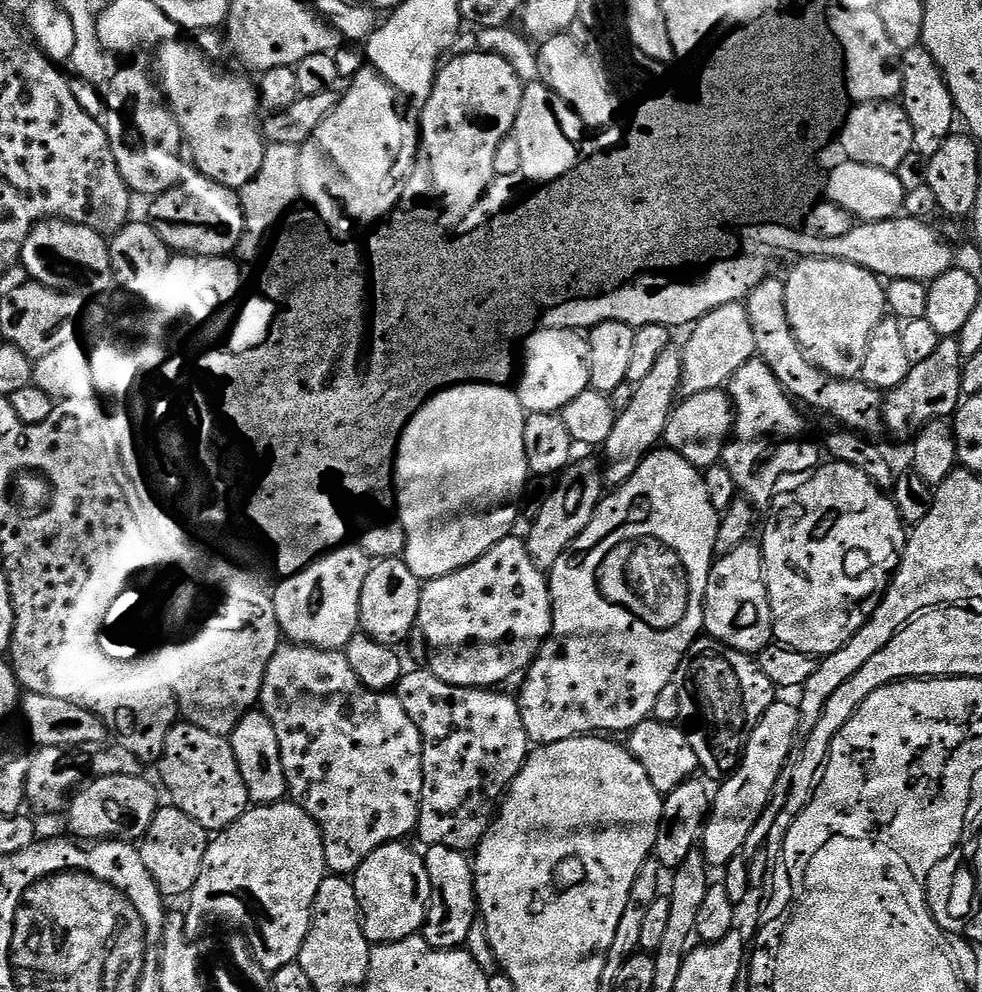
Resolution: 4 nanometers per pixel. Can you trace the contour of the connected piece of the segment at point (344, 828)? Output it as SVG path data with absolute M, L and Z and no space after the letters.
M281 643L268 669L268 674L264 677L264 689L260 691L260 704L262 710L270 718L270 722L274 722L274 730L278 730L278 746L282 750L282 770L286 770L288 796L291 803L302 806L302 810L306 810L306 814L310 814L310 818L314 818L314 822L320 828L329 873L342 877L355 874L358 866L362 866L362 862L370 858L374 850L378 850L383 844L403 841L408 838L404 836L413 835L416 832L416 823L420 821L420 799L424 785L424 767L422 766L424 747L418 726L414 726L410 714L406 714L402 702L398 702L398 698L391 691L375 692L367 688L358 678L358 674L354 674L354 669L344 657L343 651L326 652L321 648L306 648L302 644Z

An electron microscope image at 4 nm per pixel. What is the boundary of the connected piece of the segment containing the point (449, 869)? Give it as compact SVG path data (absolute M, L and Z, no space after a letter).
M431 845L423 853L426 874L430 874L432 902L428 905L428 917L424 919L422 935L430 946L460 950L465 947L470 926L478 917L476 903L476 873L474 864L465 853L450 846Z

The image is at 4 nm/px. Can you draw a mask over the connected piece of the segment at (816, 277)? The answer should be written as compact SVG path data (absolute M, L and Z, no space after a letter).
M801 260L795 261L792 273L786 276L786 314L790 318L790 326L814 366L818 366L826 374L839 380L857 379L866 362L866 350L870 350L870 340L874 330L886 319L888 299L884 293L885 285L881 277L870 270L862 270L862 266L854 266L850 262L837 260Z

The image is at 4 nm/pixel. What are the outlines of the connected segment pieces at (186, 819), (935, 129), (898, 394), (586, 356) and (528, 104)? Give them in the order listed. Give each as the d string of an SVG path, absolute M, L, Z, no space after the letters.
M161 806L156 812L150 830L139 841L142 862L146 862L146 870L150 870L150 878L154 878L165 898L172 896L187 897L198 882L198 874L202 874L202 858L206 858L206 850L210 833L190 814L182 814L182 810L171 806Z
M923 46L903 52L900 69L904 79L902 103L906 114L910 114L910 122L914 122L914 149L927 157L938 154L946 138L953 135L955 128L952 127L958 124L956 103L950 94L950 86L938 62L934 62L934 54Z
M956 338L941 339L938 350L926 358L926 362L918 362L912 365L910 374L906 376L906 382L892 389L883 397L884 401L884 428L896 440L911 441L926 425L936 420L947 421L955 413L962 403L962 370L965 358L959 348Z
M539 328L535 334L527 337L523 341L524 344L524 360L522 356L522 367L518 372L518 381L520 380L520 388L518 387L518 395L525 413L531 414L533 412L550 412L559 414L563 412L564 408L570 402L574 402L574 398L578 398L578 394L589 391L590 388L590 350L588 349L587 339L581 333L571 332L570 330L542 330Z
M532 80L525 85L512 135L521 151L519 172L527 181L552 184L570 175L580 160L582 142L587 134L576 111L544 81Z

